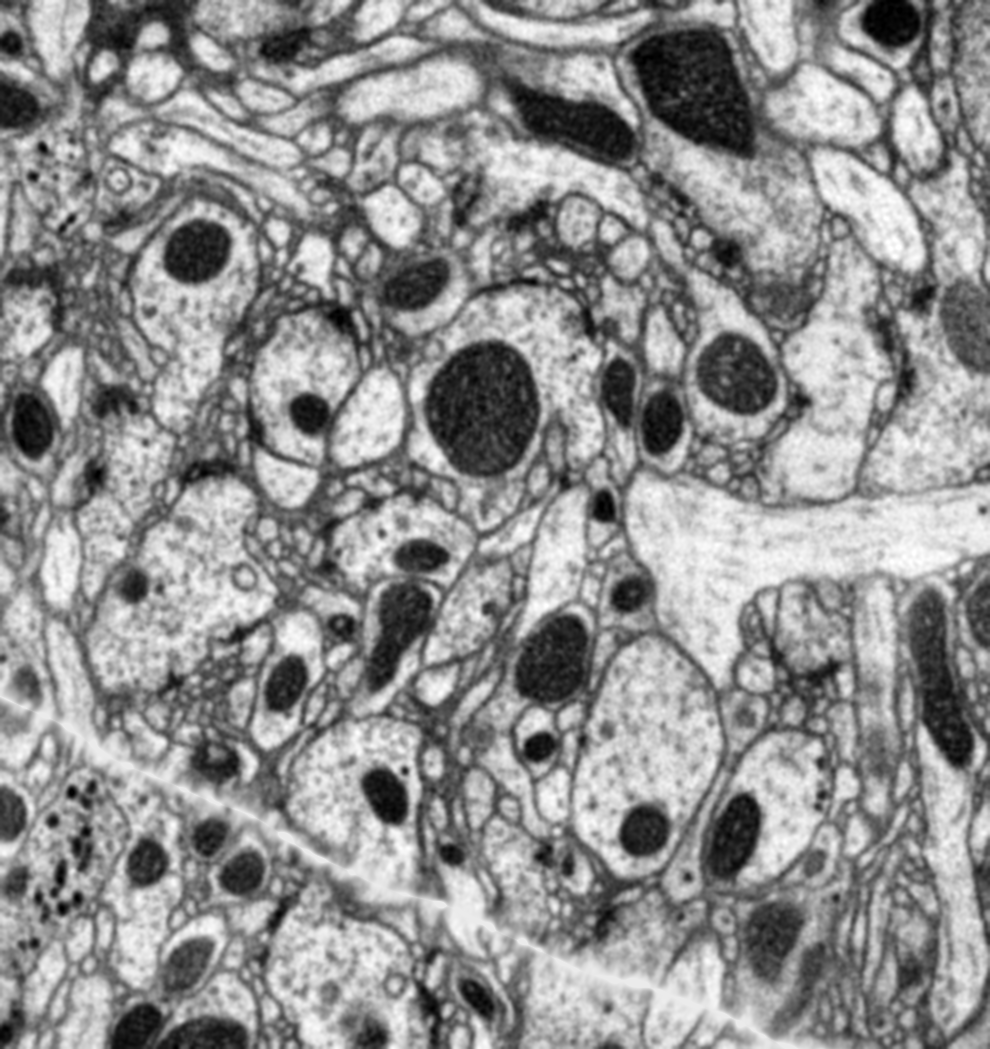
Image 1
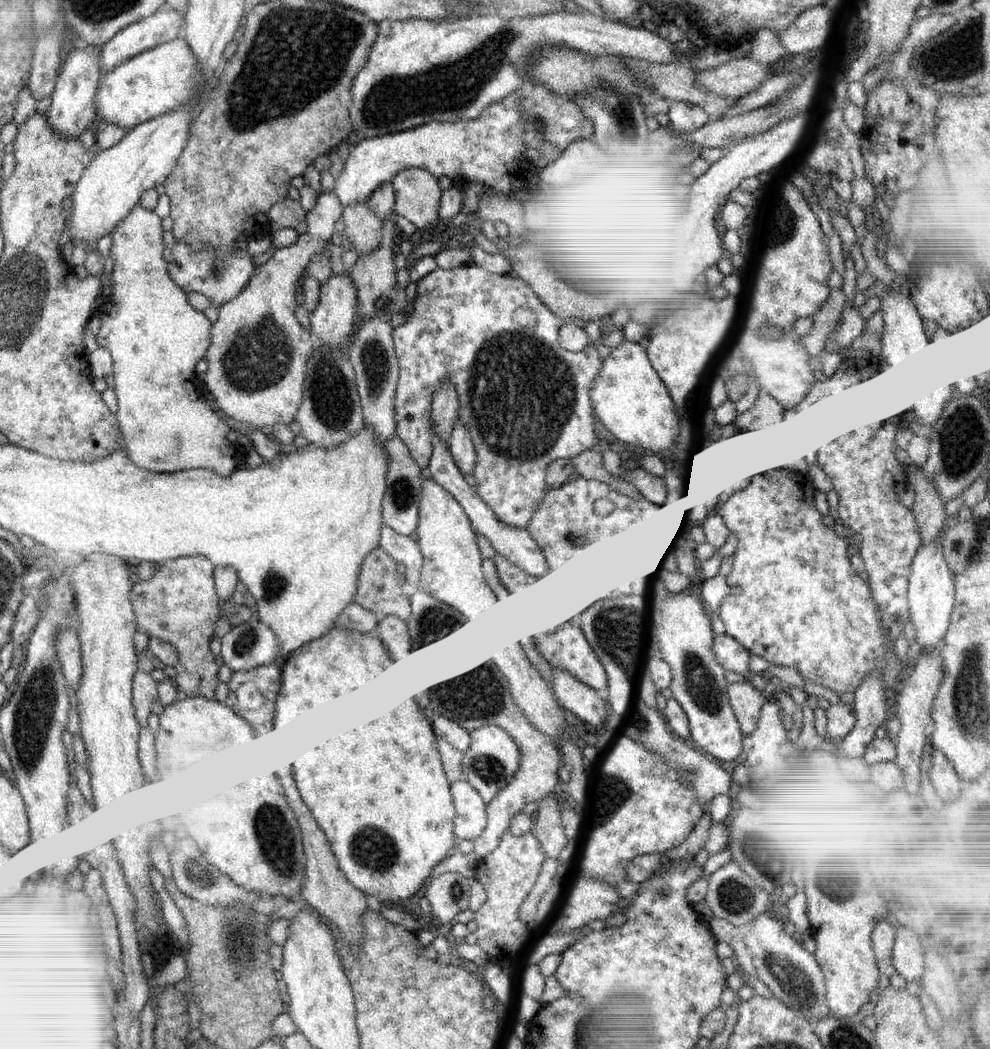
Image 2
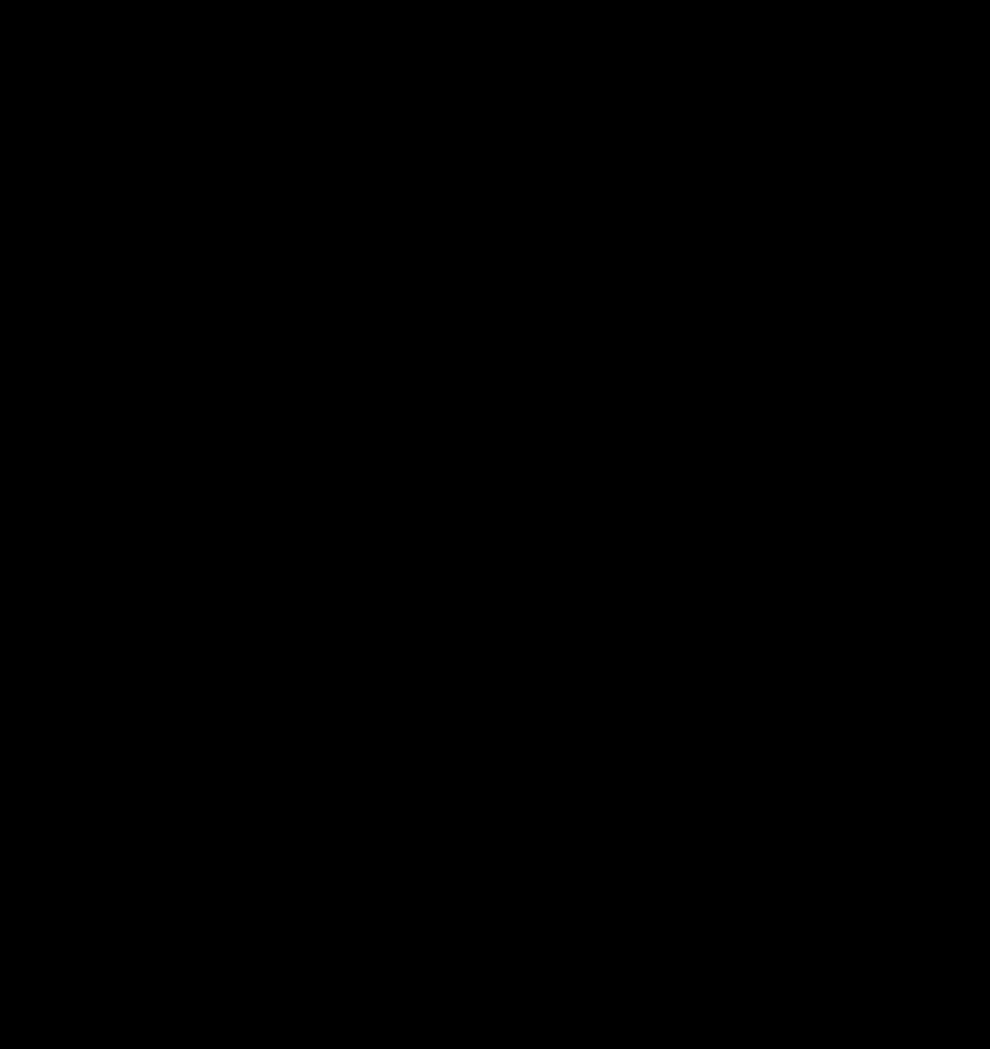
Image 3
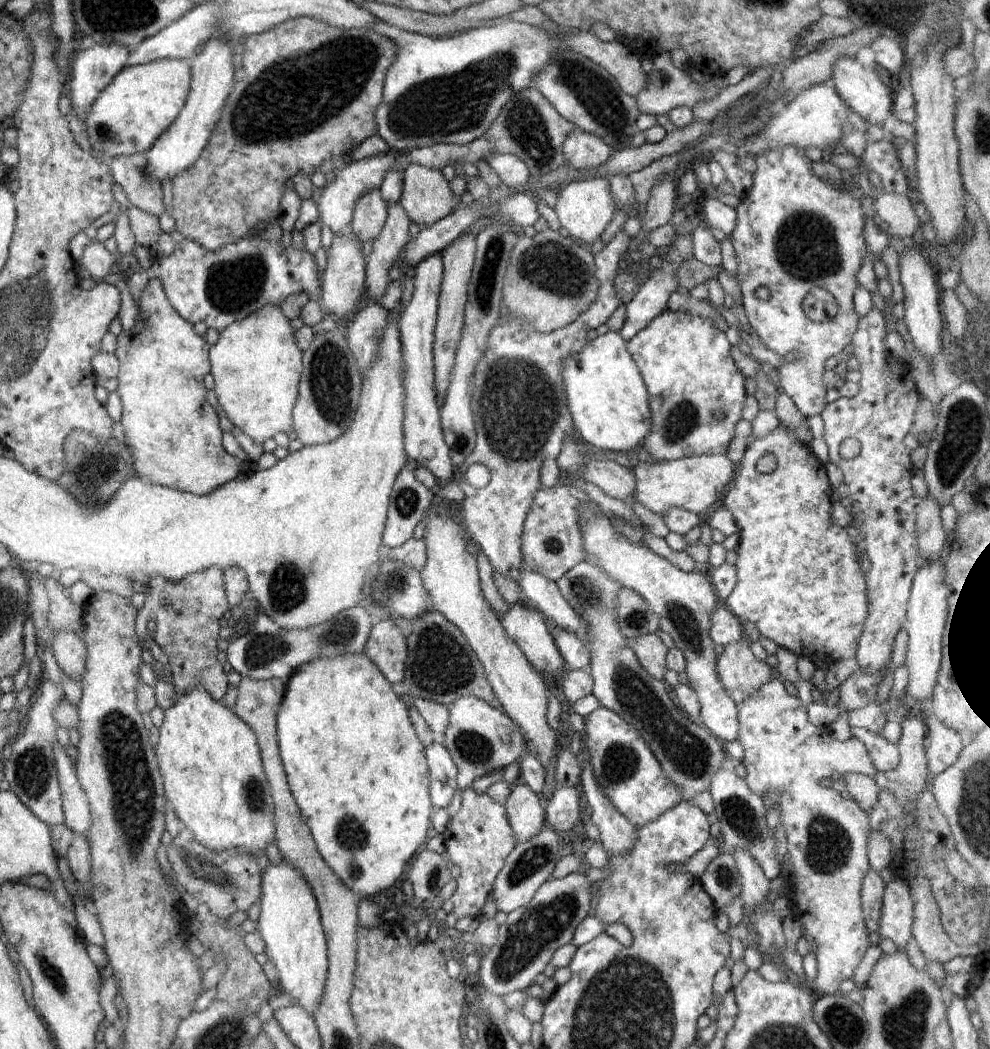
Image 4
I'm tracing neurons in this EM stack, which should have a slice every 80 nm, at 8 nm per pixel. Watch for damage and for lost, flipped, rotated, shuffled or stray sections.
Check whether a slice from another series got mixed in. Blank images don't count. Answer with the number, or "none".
none

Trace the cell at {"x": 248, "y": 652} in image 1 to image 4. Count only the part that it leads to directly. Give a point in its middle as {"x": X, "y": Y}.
{"x": 726, "y": 629}

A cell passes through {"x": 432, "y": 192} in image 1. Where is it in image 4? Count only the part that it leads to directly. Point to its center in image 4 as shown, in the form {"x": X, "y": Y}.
{"x": 582, "y": 151}

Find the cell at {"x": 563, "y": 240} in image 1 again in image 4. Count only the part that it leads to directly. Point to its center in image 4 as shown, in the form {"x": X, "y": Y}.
{"x": 427, "y": 197}

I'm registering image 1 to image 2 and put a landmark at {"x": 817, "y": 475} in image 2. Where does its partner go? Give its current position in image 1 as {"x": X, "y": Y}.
{"x": 170, "y": 467}

